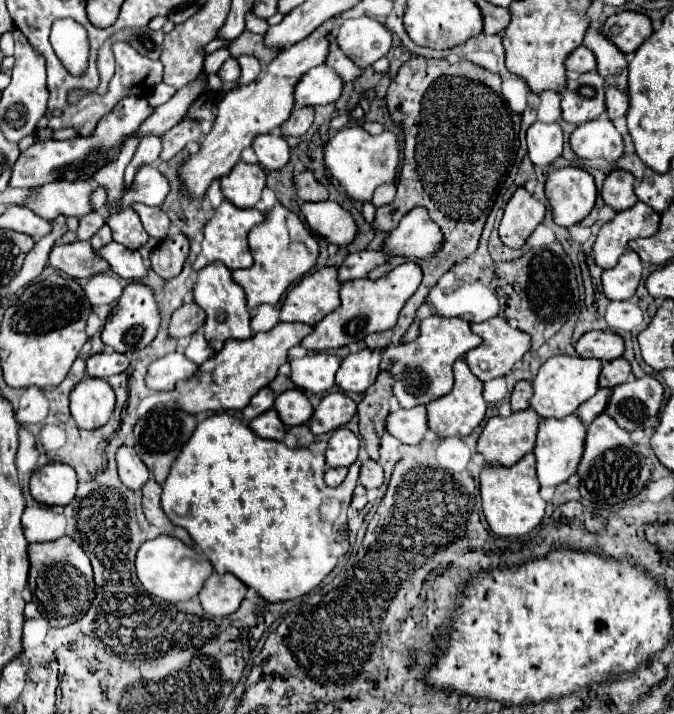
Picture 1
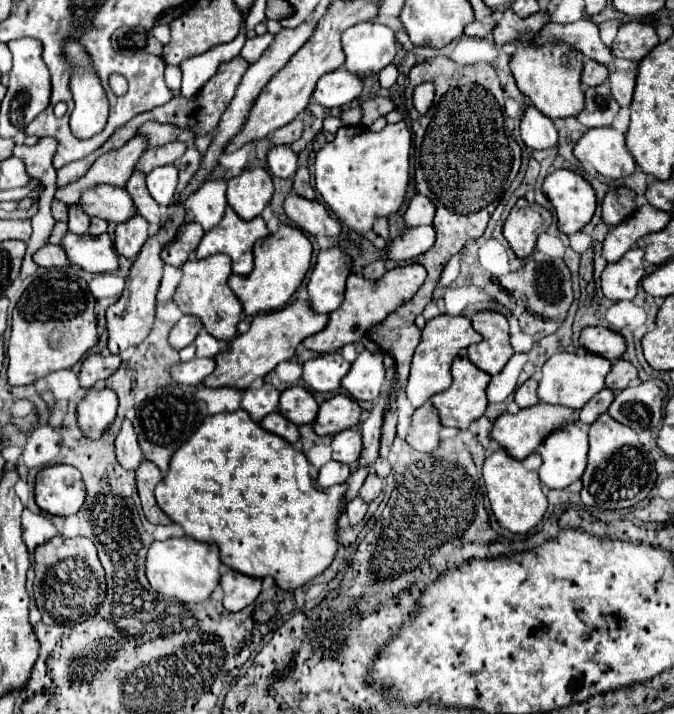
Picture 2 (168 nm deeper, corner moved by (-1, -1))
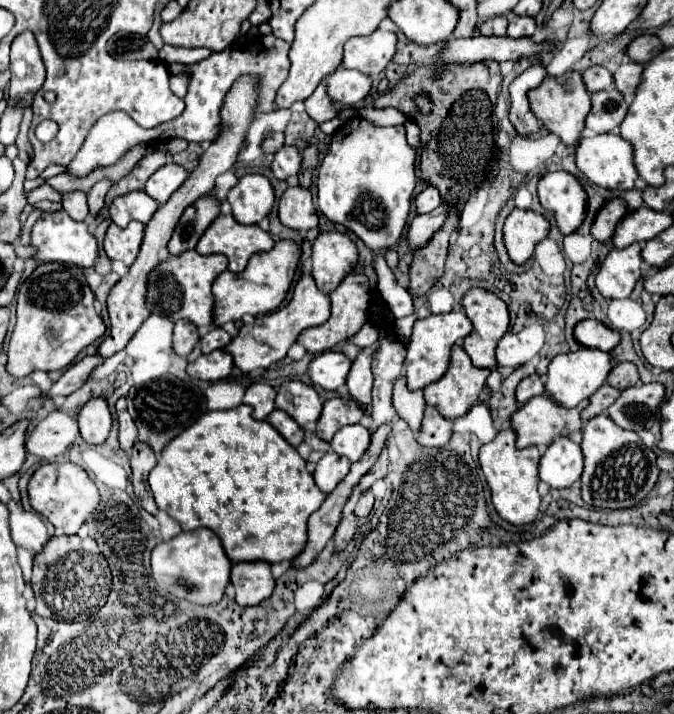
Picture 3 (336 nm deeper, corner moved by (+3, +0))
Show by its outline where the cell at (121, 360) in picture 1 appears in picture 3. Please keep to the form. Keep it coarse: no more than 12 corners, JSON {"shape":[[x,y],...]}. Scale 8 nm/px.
{"shape":[[100,354],[72,364],[50,388],[48,398],[64,398],[86,384],[104,362]]}

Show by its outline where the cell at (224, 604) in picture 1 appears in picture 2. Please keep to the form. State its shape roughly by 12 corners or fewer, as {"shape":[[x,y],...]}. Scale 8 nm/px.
{"shape":[[234,569],[222,575],[224,607],[242,611],[260,595],[262,579]]}

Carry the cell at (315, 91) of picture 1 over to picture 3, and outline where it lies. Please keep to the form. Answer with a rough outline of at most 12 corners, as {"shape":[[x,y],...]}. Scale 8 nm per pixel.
{"shape":[[338,68],[326,92],[338,106],[358,104],[372,80],[358,70]]}

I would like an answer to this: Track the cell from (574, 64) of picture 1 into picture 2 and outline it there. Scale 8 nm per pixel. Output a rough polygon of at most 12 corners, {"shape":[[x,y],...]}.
{"shape":[[586,61],[582,83],[586,87],[602,85],[610,75],[606,65]]}

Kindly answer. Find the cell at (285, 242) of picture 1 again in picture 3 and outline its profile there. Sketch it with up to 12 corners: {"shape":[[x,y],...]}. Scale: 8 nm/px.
{"shape":[[278,240],[212,284],[214,324],[276,310],[302,248]]}

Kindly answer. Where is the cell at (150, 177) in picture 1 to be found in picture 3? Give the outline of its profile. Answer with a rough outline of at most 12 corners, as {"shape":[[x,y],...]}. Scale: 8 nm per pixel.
{"shape":[[170,162],[146,180],[144,192],[158,204],[186,180],[188,172]]}

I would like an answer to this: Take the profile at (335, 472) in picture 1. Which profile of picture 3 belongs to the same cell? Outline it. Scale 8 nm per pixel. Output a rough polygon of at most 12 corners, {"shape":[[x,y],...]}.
{"shape":[[326,452],[314,468],[314,482],[332,492],[350,470],[350,462]]}

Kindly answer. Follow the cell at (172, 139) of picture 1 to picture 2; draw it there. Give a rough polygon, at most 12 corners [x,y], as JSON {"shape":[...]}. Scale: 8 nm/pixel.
{"shape":[[182,141],[144,151],[136,171],[148,175],[156,167],[172,165],[186,151]]}

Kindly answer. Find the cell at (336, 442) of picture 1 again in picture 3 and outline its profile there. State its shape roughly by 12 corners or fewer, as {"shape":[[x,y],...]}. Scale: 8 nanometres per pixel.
{"shape":[[362,424],[344,426],[330,448],[350,462],[360,460],[370,444]]}

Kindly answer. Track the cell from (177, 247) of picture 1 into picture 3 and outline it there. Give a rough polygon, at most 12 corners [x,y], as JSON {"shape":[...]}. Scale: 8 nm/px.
{"shape":[[204,196],[182,214],[168,250],[178,256],[196,248],[220,208]]}

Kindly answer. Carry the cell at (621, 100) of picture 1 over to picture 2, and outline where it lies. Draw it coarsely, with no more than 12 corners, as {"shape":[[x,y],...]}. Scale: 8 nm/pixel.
{"shape":[[636,67],[610,73],[610,89],[628,107],[636,85]]}

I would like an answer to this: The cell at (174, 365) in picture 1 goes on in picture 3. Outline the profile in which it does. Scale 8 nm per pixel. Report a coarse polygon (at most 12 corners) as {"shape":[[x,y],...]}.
{"shape":[[224,350],[202,354],[186,374],[198,380],[224,380],[232,356]]}

